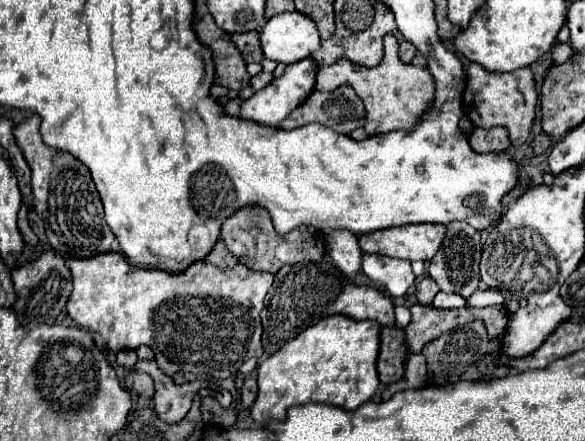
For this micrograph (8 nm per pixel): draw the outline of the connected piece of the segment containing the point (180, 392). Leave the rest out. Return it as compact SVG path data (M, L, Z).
M136 361L136 369L148 373L154 379L154 411L156 415L166 421L166 423L178 423L182 417L188 413L192 395L200 389L206 387L206 383L184 383L176 385L172 379L168 379L156 365L156 361Z

